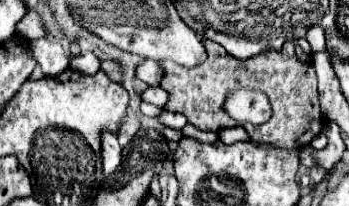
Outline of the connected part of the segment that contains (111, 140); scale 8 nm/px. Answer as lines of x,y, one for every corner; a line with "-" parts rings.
103,135
103,173
111,175
121,165
123,149
119,147
119,141
115,135

